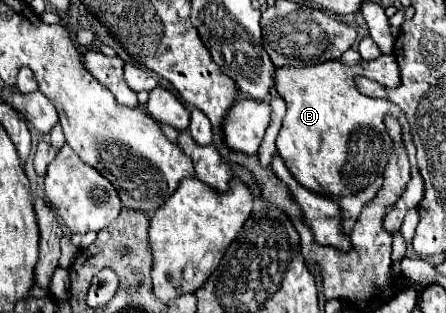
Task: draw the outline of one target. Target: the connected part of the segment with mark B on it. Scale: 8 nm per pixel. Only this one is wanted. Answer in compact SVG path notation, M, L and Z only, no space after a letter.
M386 54L372 62L362 60L352 68L340 60L330 60L310 68L278 68L272 96L286 102L286 116L276 138L276 148L286 168L304 188L316 194L326 194L340 204L342 232L350 234L364 204L370 202L382 186L384 164L388 164L388 156L392 152L392 138L388 136L382 118L386 114L396 116L404 128L404 144L412 164L412 180L408 182L398 204L388 212L388 232L394 234L398 232L406 210L416 208L424 198L424 180L416 166L416 148L412 144L410 124L404 112L388 100L362 96L354 86L354 76L358 74L378 80L390 88L400 86L400 68L396 58Z

